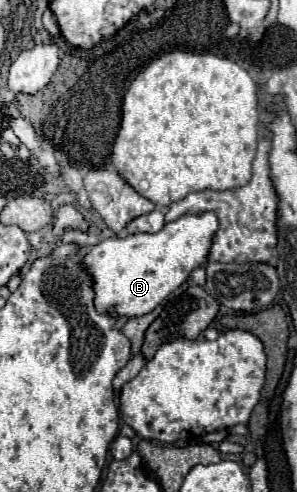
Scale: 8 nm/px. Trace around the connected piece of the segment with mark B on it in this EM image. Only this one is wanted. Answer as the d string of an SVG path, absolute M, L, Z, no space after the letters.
M214 213L182 215L180 219L166 223L158 233L112 237L92 245L82 259L82 267L92 277L96 311L108 313L108 309L114 309L118 317L128 319L150 313L188 279L192 269L208 261L216 229L218 219Z

